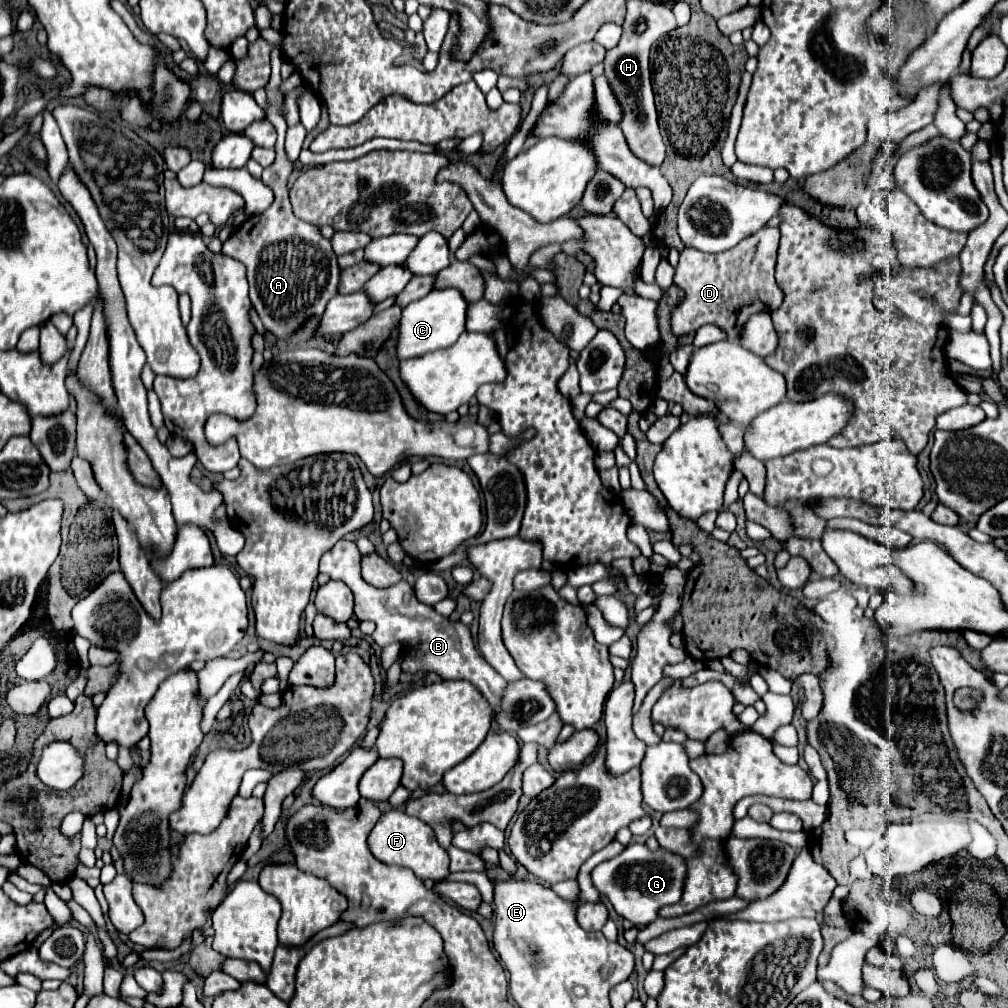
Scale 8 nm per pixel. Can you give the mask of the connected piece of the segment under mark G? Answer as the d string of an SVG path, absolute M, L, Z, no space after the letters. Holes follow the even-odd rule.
M631 843L615 859L597 865L591 873L591 879L593 885L599 889L599 893L609 897L617 915L639 927L653 923L659 917L661 907L673 905L681 899L685 875L687 875L687 865L681 855L663 847L651 851L647 849L647 845ZM633 865L635 865L635 879L633 879Z

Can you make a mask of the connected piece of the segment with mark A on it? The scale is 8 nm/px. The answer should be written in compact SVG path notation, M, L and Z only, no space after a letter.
M273 49L273 55L271 55L273 73L265 87L269 91L271 103L275 103L273 107L275 111L271 111L269 117L273 117L273 125L277 129L277 145L275 145L277 159L271 167L267 167L267 171L263 171L263 183L273 191L275 201L261 215L249 217L223 243L221 253L247 265L249 295L259 319L263 321L265 329L271 331L275 337L287 339L297 329L301 329L309 317L323 315L329 299L337 295L341 269L337 265L337 255L333 253L331 241L321 235L319 227L297 219L289 203L287 179L293 173L293 161L285 153L287 123L277 115L277 103L281 103L281 93L279 93L281 61L283 61L283 55L277 49Z

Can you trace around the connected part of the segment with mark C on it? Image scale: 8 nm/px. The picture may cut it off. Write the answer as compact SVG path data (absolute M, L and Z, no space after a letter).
M455 287L447 289L433 289L425 299L413 301L403 309L401 327L399 327L399 343L397 343L397 357L421 357L429 351L437 351L441 347L453 345L461 333L465 333L465 317L467 317L469 303L465 301L463 293Z

